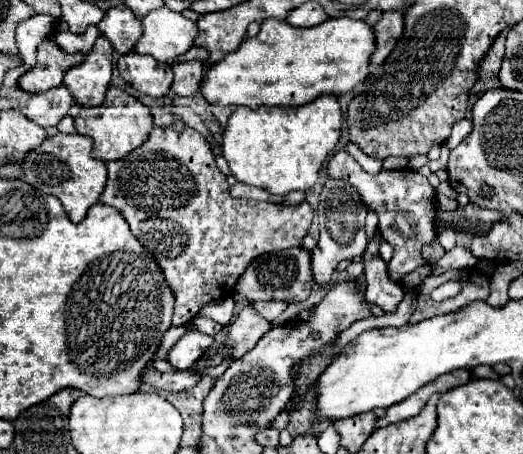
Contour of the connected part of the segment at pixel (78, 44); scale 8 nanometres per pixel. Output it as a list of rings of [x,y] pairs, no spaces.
[[[59,18],[59,28],[53,34],[53,42],[59,44],[59,48],[63,48],[65,52],[83,52],[83,54],[87,54],[91,50],[93,42],[97,40],[97,36],[99,36],[97,26],[87,28],[87,32],[83,32],[83,34],[73,34],[71,30],[65,28],[63,20]]]

